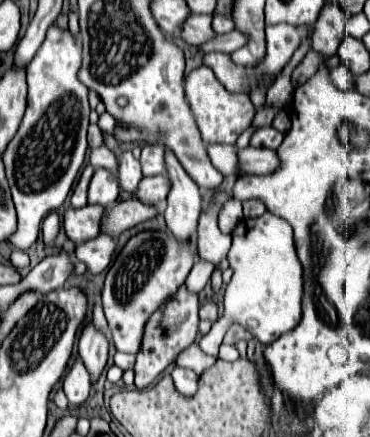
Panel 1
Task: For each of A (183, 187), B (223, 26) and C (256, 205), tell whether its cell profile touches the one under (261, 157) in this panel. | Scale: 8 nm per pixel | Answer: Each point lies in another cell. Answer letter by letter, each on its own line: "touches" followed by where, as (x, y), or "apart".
A: apart
B: apart
C: apart

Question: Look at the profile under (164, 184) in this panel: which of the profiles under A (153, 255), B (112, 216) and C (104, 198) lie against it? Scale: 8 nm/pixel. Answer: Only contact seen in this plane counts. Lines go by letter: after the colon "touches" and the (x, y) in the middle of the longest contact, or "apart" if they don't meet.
A: apart
B: touches (145, 202)
C: apart

